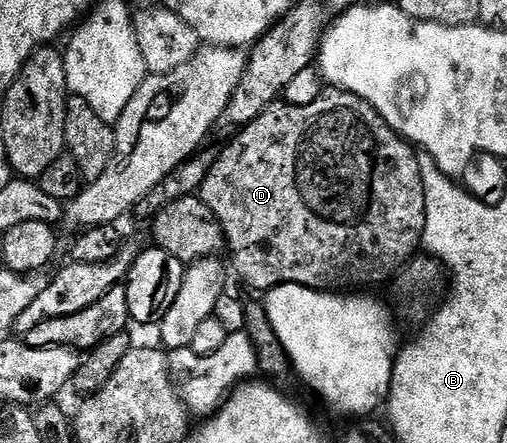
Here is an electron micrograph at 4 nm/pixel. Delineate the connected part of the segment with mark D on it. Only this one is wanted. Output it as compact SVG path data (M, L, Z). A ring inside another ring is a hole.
M330 88L322 92L315 103L272 105L226 145L229 146L217 153L217 162L211 167L207 179L203 179L199 196L203 203L207 203L207 207L211 207L211 211L215 211L215 219L219 219L225 232L227 253L233 256L233 269L251 288L268 291L277 285L302 285L322 291L349 291L352 290L349 289L352 285L377 285L380 281L387 280L397 268L398 272L422 248L425 196L418 150L400 137L381 118L379 111L375 111L375 107L371 107L371 103L367 103L359 95Z

